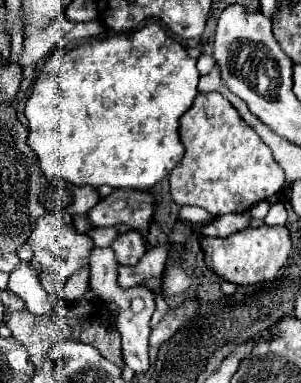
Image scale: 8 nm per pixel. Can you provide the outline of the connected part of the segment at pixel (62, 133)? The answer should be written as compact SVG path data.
M149 22L133 34L115 34L115 36L109 36L109 38L103 38L103 40L91 38L89 42L83 42L73 50L55 48L55 52L49 56L49 60L41 68L41 74L35 78L31 94L29 94L27 104L25 104L25 116L29 120L27 144L29 144L31 150L35 150L37 158L39 158L41 172L47 176L49 181L52 178L59 178L75 186L99 188L99 186L107 184L111 188L149 190L149 188L157 186L177 166L177 162L183 158L185 146L181 144L179 132L177 132L179 130L179 118L191 108L191 104L197 96L197 82L199 82L199 70L195 66L195 58L191 58L179 42L169 38L159 22Z

